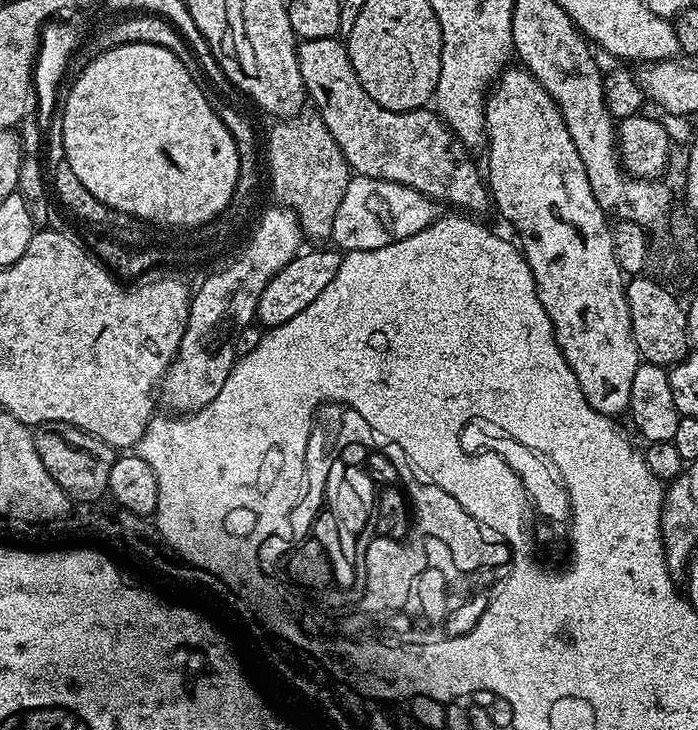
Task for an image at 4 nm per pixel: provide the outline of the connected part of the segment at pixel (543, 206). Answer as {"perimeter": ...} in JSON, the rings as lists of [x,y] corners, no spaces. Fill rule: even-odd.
{"perimeter":[[[509,66],[500,73],[500,78],[489,91],[484,105],[484,126],[486,129],[489,168],[489,172],[486,172],[486,183],[490,189],[491,203],[494,208],[496,204],[497,210],[516,227],[516,232],[520,235],[518,244],[530,266],[530,270],[534,274],[534,282],[540,295],[540,301],[542,306],[546,306],[546,314],[550,314],[550,322],[556,327],[556,341],[566,358],[566,362],[574,370],[574,376],[578,378],[578,386],[582,386],[582,392],[586,394],[586,400],[602,414],[613,418],[619,417],[619,412],[622,412],[622,414],[628,412],[630,382],[634,382],[634,370],[638,370],[638,366],[642,361],[630,326],[626,277],[621,272],[616,261],[616,251],[612,241],[613,225],[608,224],[609,217],[602,210],[602,206],[598,206],[598,198],[594,198],[594,190],[590,190],[590,178],[586,178],[586,166],[582,166],[582,158],[578,154],[574,138],[570,136],[570,130],[566,128],[566,122],[558,110],[554,98],[545,90],[542,82],[538,82],[538,78],[532,76],[528,69],[523,66]]]}

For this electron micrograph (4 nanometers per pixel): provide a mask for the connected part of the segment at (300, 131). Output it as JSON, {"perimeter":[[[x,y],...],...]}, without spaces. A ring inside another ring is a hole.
{"perimeter":[[[301,110],[273,124],[276,125],[268,132],[268,176],[272,179],[275,199],[292,209],[309,241],[327,241],[332,234],[338,202],[342,202],[350,179],[346,158],[315,110]]]}

